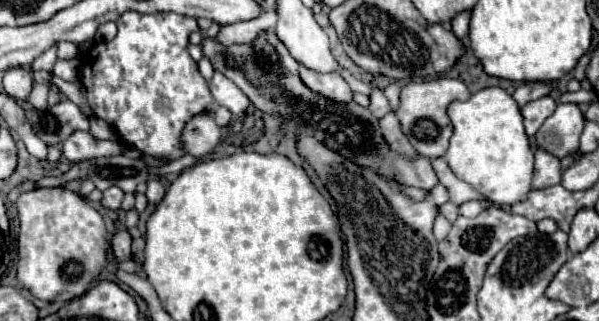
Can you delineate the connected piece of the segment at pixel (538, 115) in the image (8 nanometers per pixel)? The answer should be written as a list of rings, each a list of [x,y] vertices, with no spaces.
[[[541,97],[537,101],[531,101],[527,103],[523,109],[521,109],[521,115],[523,115],[523,123],[525,123],[525,133],[529,137],[533,137],[537,133],[537,129],[543,125],[543,121],[555,111],[555,101],[551,97]]]

